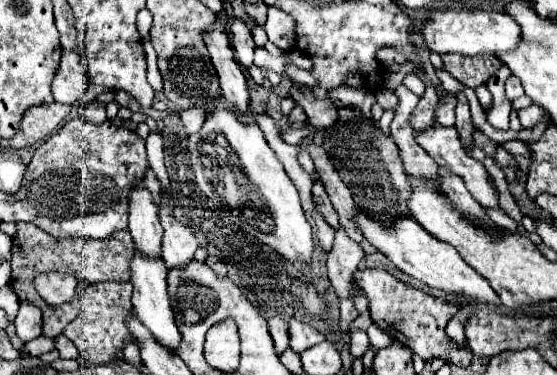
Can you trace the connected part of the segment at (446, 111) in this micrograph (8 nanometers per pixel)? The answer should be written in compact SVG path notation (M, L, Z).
M447 93L447 95L441 95L441 101L439 101L439 107L435 111L437 115L437 121L445 127L453 127L455 125L455 95Z

